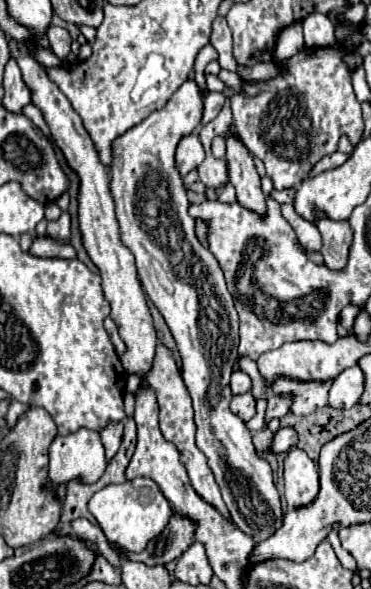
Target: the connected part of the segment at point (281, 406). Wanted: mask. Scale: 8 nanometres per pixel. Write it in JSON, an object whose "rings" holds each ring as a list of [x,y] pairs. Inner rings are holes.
{"rings":[[[271,395],[269,397],[269,405],[267,405],[267,413],[265,413],[265,425],[271,419],[281,419],[283,415],[287,415],[289,413],[289,407],[291,407],[291,401],[289,399],[283,399],[279,395]]]}

